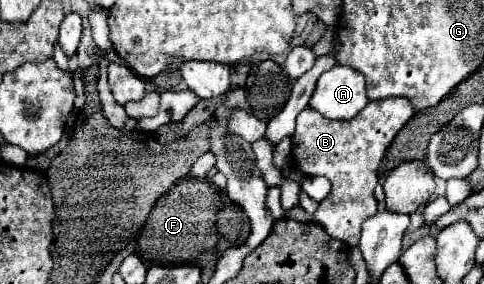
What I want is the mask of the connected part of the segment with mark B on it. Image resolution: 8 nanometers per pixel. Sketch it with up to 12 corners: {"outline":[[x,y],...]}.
{"outline":[[405,98],[353,120],[305,108],[293,156],[331,192],[313,220],[357,246],[377,212],[377,168],[415,114]]}

